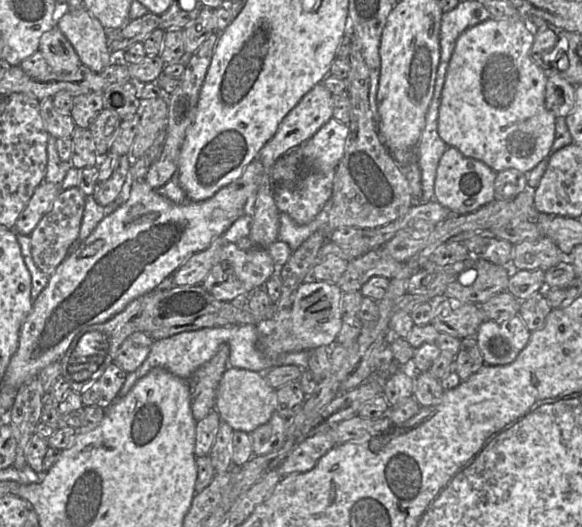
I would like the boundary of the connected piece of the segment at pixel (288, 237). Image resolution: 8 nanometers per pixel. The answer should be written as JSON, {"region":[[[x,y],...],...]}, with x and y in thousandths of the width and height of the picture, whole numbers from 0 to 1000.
{"region":[[[570,374],[546,408],[524,427],[510,425],[495,406],[481,402],[478,455],[493,461],[502,476],[510,474],[541,438],[562,421],[569,395]]]}

